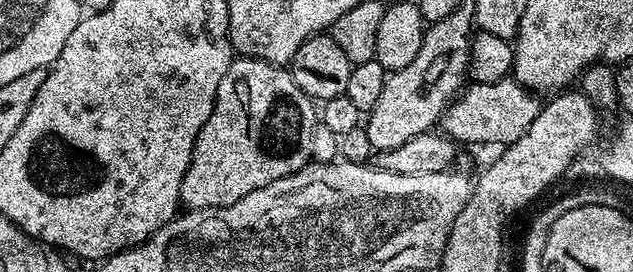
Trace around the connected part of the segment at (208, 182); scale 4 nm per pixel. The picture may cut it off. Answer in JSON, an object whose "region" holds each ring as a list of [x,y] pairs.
{"region":[[[256,58],[234,59],[227,74],[223,74],[219,82],[211,118],[207,118],[203,130],[199,130],[197,141],[193,143],[191,162],[181,187],[181,204],[189,210],[225,208],[279,178],[287,178],[292,172],[298,172],[310,163],[311,156],[305,149],[309,140],[301,129],[301,112],[293,101],[301,102],[305,99],[303,90],[295,86],[292,71],[288,67]]]}

